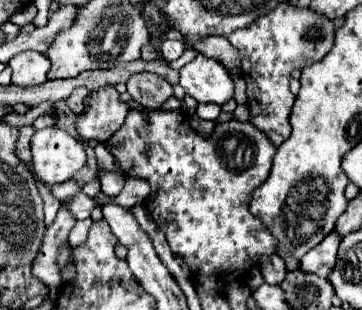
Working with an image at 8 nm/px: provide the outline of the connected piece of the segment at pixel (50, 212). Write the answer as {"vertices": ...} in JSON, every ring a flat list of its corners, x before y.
{"vertices":[[33,175,33,179,35,179,35,185,37,185,37,189,39,189,39,193,41,193,43,201,45,201,45,225,49,227,49,225,53,223,55,215,57,215,57,209,59,209,61,201,59,201,59,199,55,199,55,197,51,195,51,187,47,187,39,177,35,177,35,175]]}

